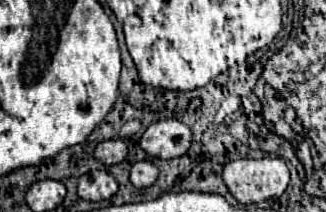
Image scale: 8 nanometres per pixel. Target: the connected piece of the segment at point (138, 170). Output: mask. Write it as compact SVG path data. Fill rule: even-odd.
M135 162L133 168L131 168L131 184L135 188L147 188L151 186L159 176L159 170L155 164L151 162Z

